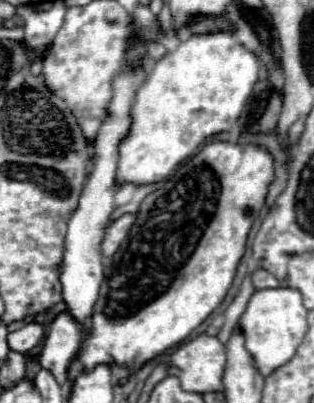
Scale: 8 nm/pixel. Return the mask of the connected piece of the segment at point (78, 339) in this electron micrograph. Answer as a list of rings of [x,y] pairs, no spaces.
[[[62,313],[48,327],[46,343],[38,355],[40,367],[50,371],[60,385],[68,381],[68,367],[82,343],[82,329],[68,313]]]

